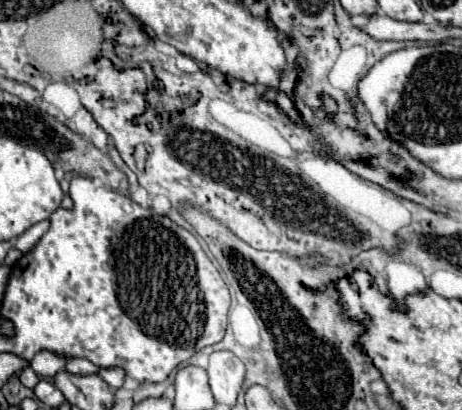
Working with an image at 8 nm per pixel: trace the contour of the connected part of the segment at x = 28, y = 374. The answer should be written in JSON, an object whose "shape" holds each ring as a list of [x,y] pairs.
{"shape":[[[23,367],[21,373],[19,373],[19,379],[21,379],[21,383],[23,383],[25,387],[29,387],[29,389],[33,389],[33,387],[37,385],[37,381],[39,381],[37,373],[35,373],[31,367]]]}

